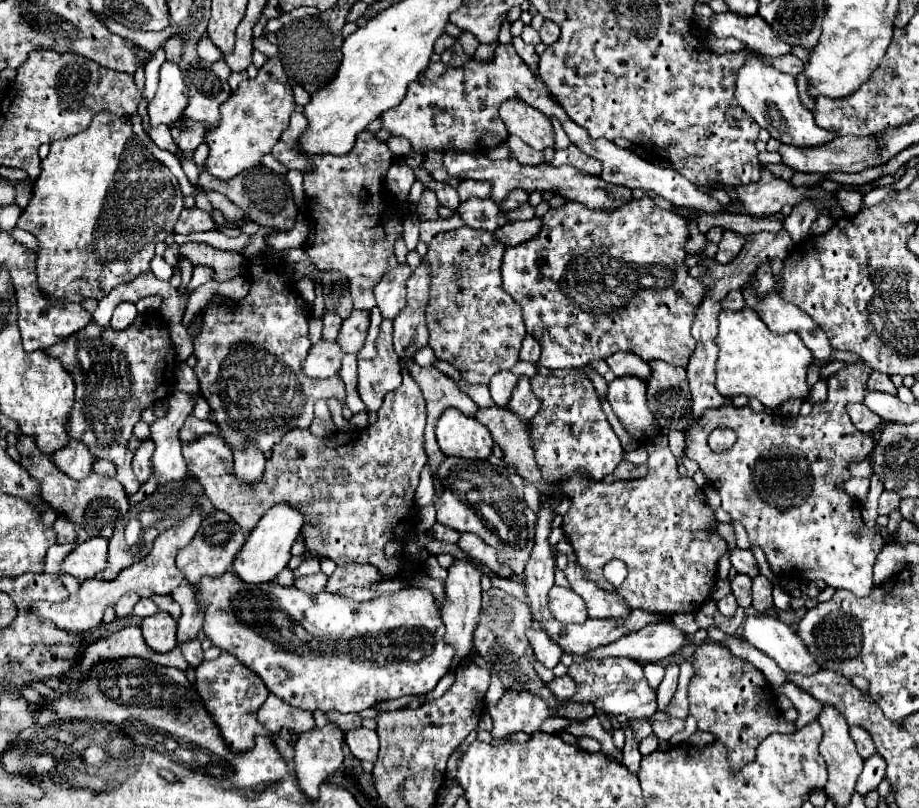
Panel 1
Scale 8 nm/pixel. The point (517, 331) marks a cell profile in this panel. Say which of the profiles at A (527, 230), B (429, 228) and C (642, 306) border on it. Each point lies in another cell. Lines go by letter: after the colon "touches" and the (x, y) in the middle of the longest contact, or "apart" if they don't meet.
A: touches (497, 240)
B: touches (444, 231)
C: touches (509, 294)

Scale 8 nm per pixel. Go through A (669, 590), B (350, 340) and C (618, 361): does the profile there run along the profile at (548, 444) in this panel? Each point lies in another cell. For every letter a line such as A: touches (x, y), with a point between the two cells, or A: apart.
A: touches (576, 471)
B: apart
C: apart

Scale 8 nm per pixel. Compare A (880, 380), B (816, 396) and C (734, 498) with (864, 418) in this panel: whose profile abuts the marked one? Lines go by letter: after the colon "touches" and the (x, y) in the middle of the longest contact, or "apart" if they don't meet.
A: apart
B: apart
C: touches (851, 419)

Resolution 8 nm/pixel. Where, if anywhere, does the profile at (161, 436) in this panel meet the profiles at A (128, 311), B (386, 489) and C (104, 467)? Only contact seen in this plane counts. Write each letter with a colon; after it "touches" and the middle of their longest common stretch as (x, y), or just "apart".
A: apart
B: touches (183, 458)
C: apart

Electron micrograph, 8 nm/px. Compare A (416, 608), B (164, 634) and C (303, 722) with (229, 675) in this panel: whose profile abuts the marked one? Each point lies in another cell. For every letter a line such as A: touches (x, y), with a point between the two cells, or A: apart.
A: touches (249, 669)
B: apart
C: touches (259, 721)

